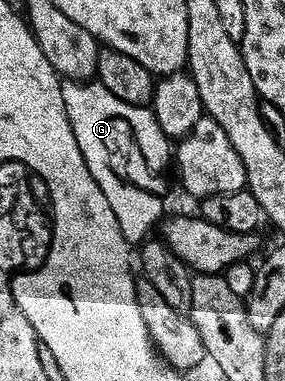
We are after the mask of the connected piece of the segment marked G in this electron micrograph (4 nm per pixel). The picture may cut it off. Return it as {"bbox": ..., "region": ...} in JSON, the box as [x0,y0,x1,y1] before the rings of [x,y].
{"bbox":[63,81,172,245],"region":[[[97,81],[63,82],[64,105],[68,109],[68,121],[72,121],[72,133],[76,133],[76,145],[88,161],[96,185],[100,185],[126,242],[142,245],[151,238],[150,229],[166,211],[166,170],[172,167],[172,141],[160,129],[153,110],[149,106],[137,107],[120,101],[108,93]]]}

